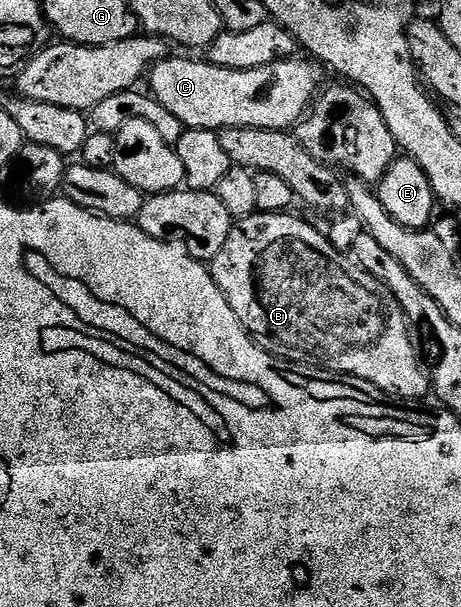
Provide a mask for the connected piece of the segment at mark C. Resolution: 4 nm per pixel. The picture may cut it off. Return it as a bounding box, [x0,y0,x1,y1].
[151,58,321,128]

